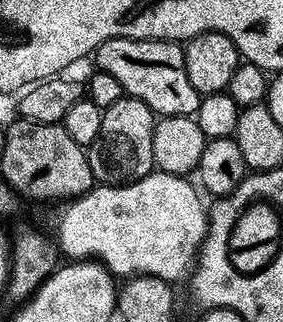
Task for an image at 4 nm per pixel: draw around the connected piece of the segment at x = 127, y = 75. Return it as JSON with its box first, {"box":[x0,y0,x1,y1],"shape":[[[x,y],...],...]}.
{"box":[94,37,202,117],"shape":[[[112,37],[96,48],[94,60],[96,60],[95,68],[114,76],[127,96],[142,99],[142,103],[146,103],[146,107],[150,107],[152,112],[160,117],[191,117],[198,111],[202,94],[194,91],[190,78],[186,75],[184,51],[177,42],[139,41],[129,37]]]}

